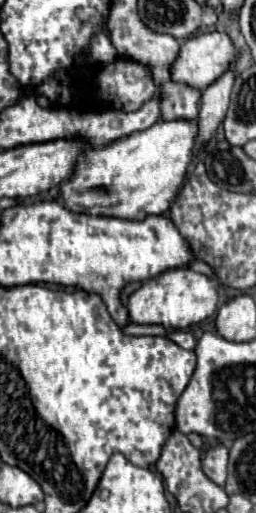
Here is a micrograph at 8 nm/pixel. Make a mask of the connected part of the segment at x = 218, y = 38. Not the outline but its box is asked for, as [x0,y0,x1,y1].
[172,31,238,91]

